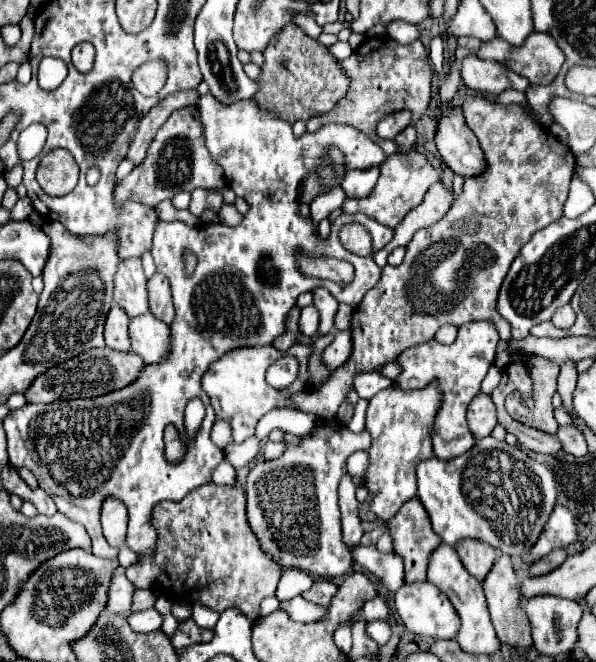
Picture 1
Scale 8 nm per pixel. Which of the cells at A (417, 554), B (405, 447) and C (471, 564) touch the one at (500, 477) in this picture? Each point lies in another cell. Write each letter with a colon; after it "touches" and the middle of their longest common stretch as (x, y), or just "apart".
A: touches (429, 519)
B: touches (415, 474)
C: touches (478, 539)

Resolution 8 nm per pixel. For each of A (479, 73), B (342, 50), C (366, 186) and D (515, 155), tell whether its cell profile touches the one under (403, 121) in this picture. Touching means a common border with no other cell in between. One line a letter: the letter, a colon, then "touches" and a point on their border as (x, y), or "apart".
A: apart
B: apart
C: apart
D: apart

